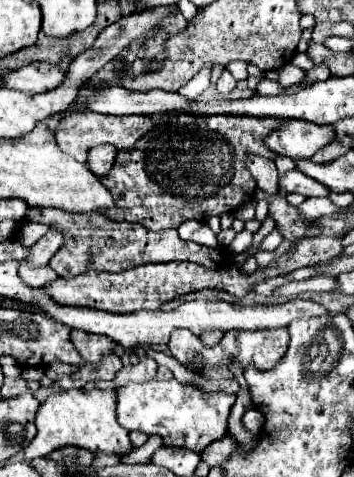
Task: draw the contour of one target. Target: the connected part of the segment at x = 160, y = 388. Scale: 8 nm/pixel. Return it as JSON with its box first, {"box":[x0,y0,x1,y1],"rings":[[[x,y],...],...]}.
{"box":[116,377,236,453],"rings":[[[176,377],[170,381],[146,381],[128,383],[118,389],[116,415],[118,423],[128,431],[142,431],[146,435],[160,435],[164,445],[190,447],[190,451],[202,453],[212,441],[222,439],[228,433],[228,415],[236,395],[224,391],[204,391],[196,385],[180,383]]]}

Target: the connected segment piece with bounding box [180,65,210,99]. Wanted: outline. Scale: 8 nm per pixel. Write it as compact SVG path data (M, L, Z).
M204 65L204 67L200 69L200 73L196 73L196 77L192 77L192 79L180 89L180 93L182 93L184 97L198 99L198 97L206 91L208 85L210 85L210 65Z

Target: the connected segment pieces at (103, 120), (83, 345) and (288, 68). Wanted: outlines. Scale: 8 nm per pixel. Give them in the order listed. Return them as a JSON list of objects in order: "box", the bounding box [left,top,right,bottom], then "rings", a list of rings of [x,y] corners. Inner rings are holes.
[{"box":[56,109,142,163],"rings":[[[80,109],[74,115],[70,115],[68,119],[62,119],[62,123],[58,125],[58,131],[56,131],[56,143],[58,143],[58,147],[62,147],[62,151],[66,151],[68,155],[72,155],[80,163],[86,161],[86,153],[94,145],[110,143],[116,149],[128,149],[140,137],[142,137],[142,117],[140,115],[120,115],[118,117],[118,115],[94,113],[94,111],[88,111],[88,109]]]},{"box":[70,331,112,363],"rings":[[[72,331],[70,339],[72,339],[76,351],[86,361],[92,361],[92,363],[98,363],[106,353],[112,353],[110,351],[112,341],[108,337],[98,337],[98,335],[92,335],[92,333],[86,333],[86,331]]]},{"box":[278,63,304,87],"rings":[[[288,63],[278,70],[278,82],[282,87],[290,87],[299,84],[304,77],[304,71],[301,68]]]}]

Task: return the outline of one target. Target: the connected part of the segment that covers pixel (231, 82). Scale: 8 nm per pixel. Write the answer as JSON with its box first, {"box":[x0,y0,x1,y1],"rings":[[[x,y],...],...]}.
{"box":[216,69,236,93],"rings":[[[224,69],[222,77],[220,77],[218,83],[216,83],[216,89],[218,89],[220,93],[230,93],[234,87],[236,87],[236,79],[230,75],[230,71]]]}

